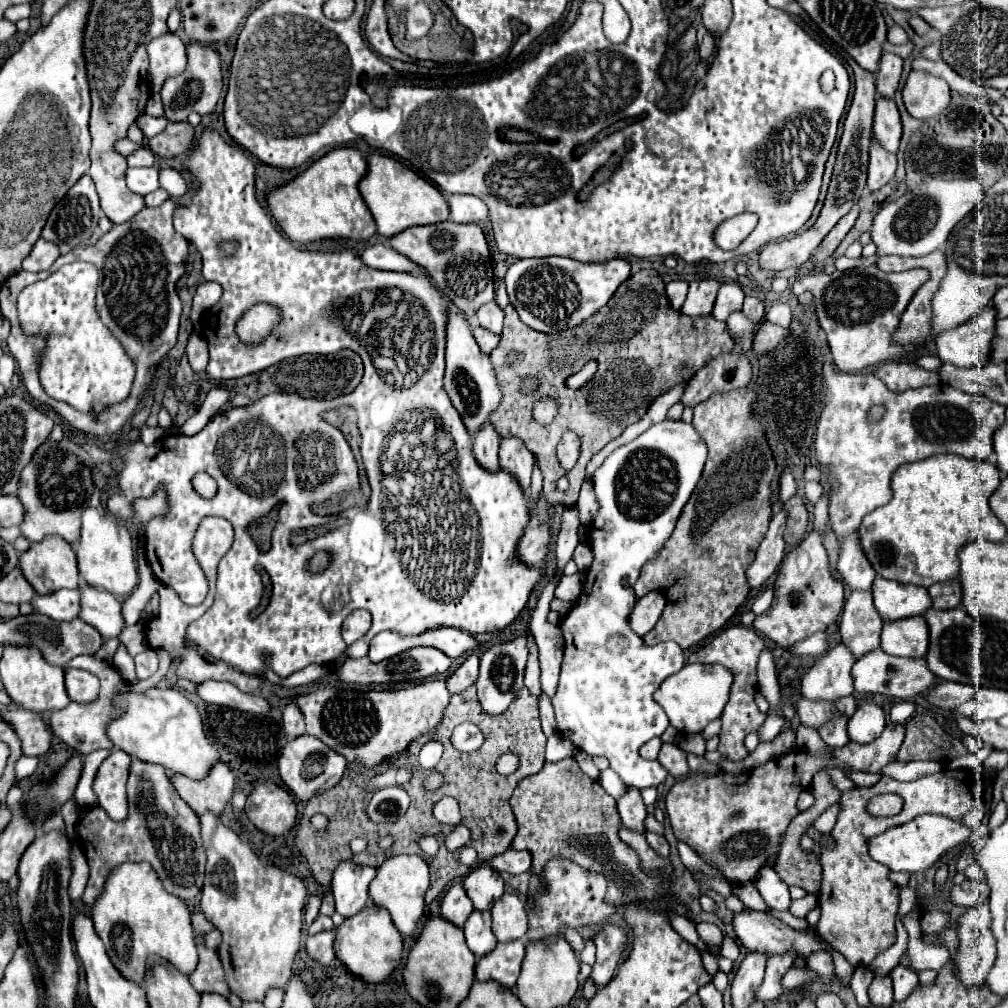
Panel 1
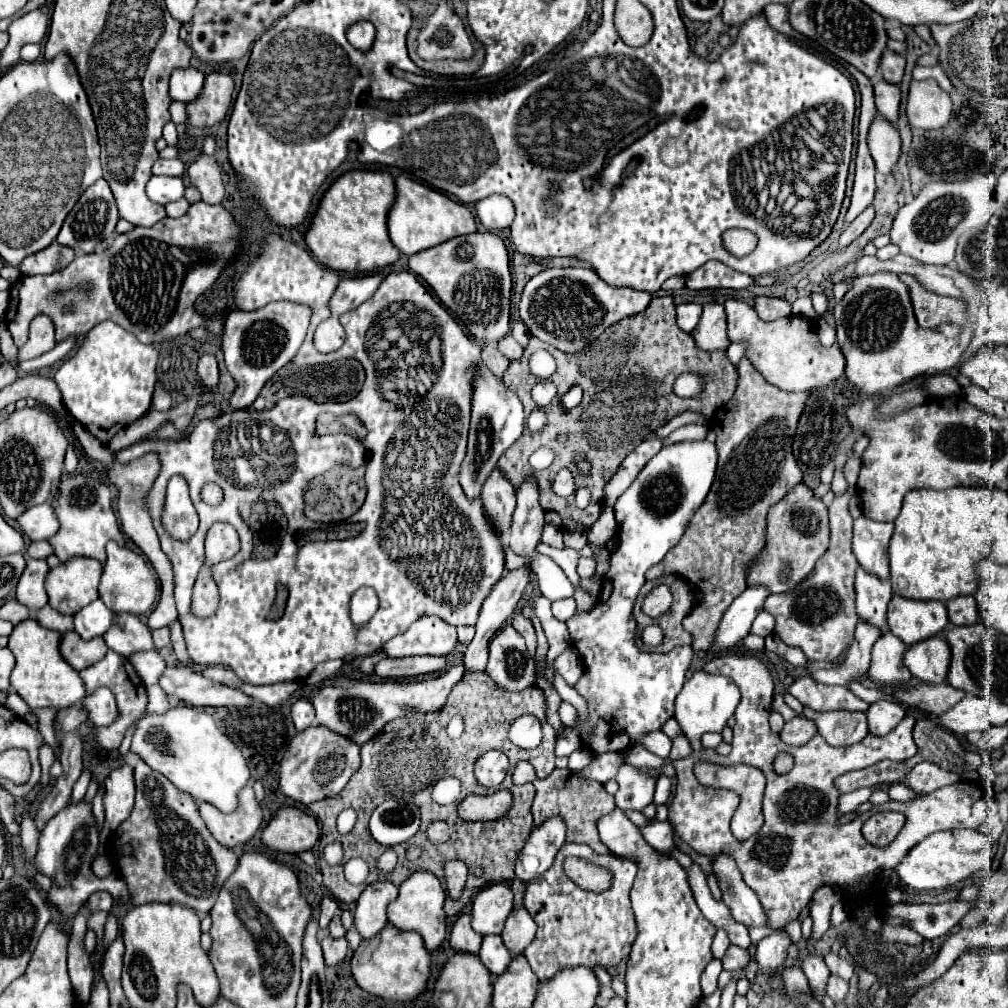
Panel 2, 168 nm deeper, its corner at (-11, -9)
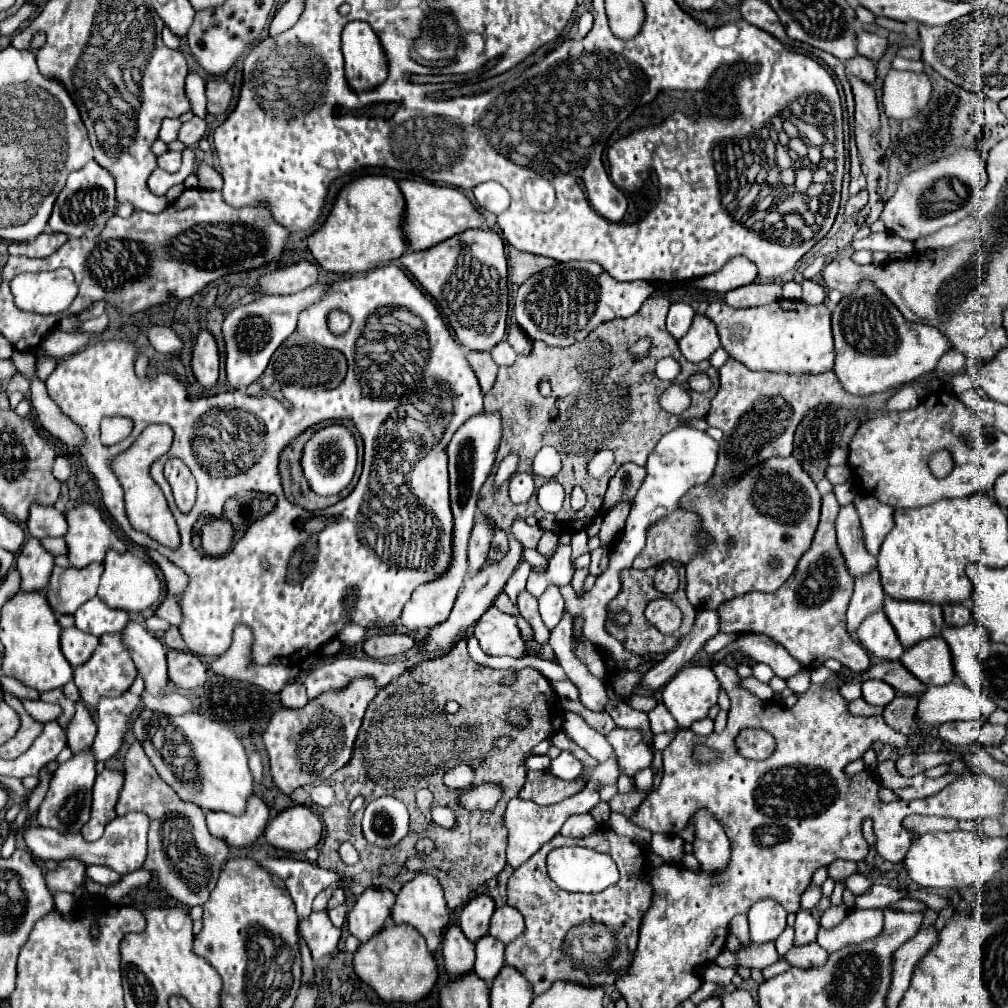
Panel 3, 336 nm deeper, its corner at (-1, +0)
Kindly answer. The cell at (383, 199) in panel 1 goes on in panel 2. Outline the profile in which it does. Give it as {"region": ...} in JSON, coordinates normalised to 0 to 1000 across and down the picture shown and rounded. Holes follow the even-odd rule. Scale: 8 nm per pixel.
{"region":[[[402,174],[394,176],[394,199],[386,209],[386,233],[390,243],[400,253],[412,253],[416,249],[441,241],[443,237],[465,233],[471,229],[473,229],[473,219],[463,203],[453,201],[447,195],[439,193],[438,189],[418,184]]]}

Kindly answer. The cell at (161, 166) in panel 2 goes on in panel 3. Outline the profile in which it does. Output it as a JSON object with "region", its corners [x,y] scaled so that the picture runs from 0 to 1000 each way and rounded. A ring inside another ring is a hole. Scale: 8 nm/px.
{"region":[[[164,151],[156,155],[156,165],[166,171],[176,171],[180,165],[180,151]]]}

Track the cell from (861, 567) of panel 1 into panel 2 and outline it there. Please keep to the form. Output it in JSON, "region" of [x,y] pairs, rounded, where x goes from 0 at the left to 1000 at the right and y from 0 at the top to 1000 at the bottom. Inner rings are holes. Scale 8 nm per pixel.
{"region":[[[858,511],[848,515],[846,523],[846,549],[852,557],[852,561],[872,574],[882,572],[882,535],[886,531],[888,521],[866,517]]]}

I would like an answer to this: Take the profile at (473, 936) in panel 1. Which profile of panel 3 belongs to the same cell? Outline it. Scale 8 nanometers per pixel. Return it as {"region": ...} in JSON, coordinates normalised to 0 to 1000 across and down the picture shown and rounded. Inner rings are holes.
{"region":[[[483,927],[481,931],[475,931],[471,935],[471,944],[473,944],[471,966],[481,974],[487,974],[501,956],[501,950],[499,950],[501,937],[493,935],[489,929]]]}

